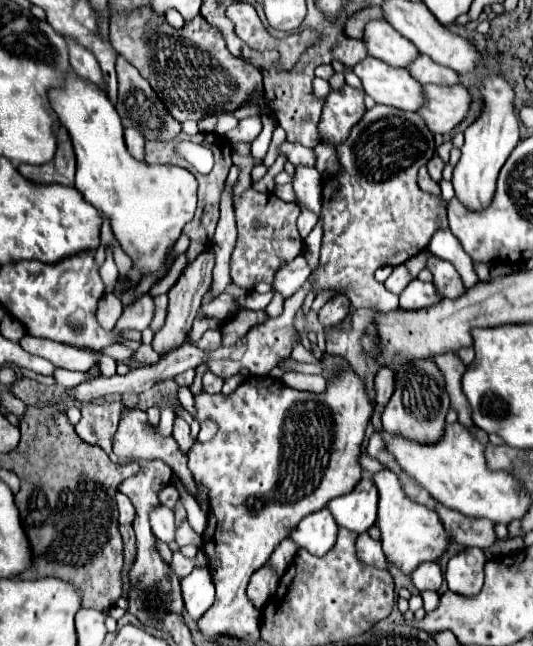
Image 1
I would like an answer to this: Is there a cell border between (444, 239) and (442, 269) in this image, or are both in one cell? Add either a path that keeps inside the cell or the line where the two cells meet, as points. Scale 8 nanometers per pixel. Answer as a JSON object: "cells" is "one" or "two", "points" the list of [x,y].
{"cells":"two","points":[[433,255],[450,261],[455,266],[458,274],[460,274],[463,285],[467,289]]}

